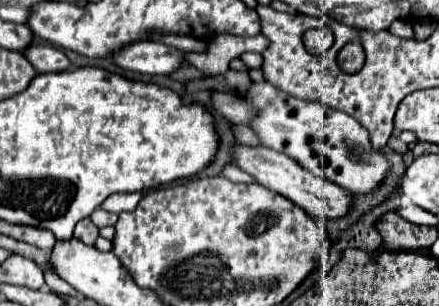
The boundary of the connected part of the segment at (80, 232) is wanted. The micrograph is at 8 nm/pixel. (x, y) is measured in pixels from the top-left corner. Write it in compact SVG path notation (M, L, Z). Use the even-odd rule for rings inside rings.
M83 219L83 221L79 221L77 227L75 227L75 237L81 239L83 243L93 245L95 239L97 239L97 235L99 235L99 229L91 223L91 219Z

